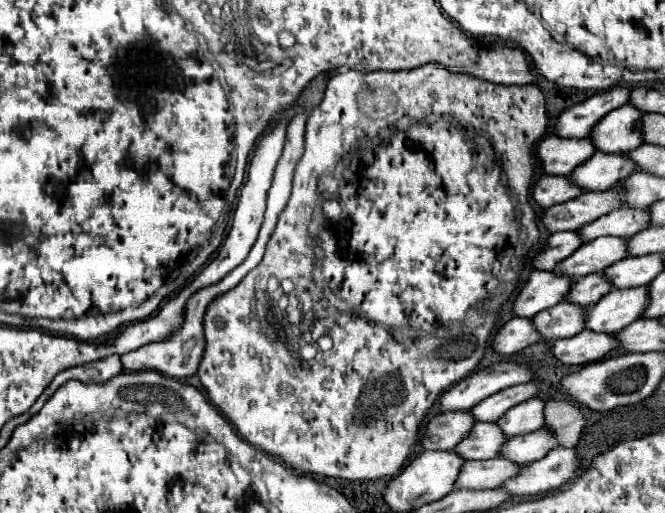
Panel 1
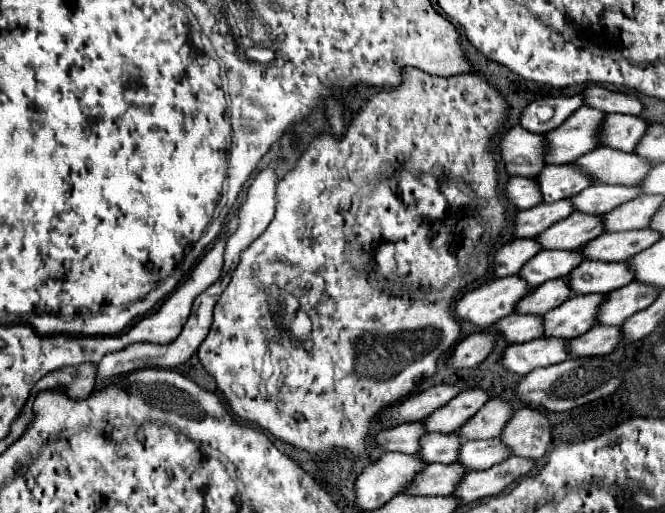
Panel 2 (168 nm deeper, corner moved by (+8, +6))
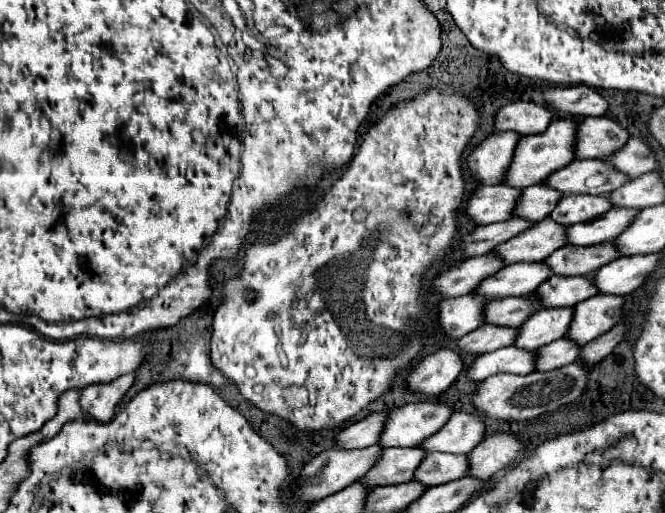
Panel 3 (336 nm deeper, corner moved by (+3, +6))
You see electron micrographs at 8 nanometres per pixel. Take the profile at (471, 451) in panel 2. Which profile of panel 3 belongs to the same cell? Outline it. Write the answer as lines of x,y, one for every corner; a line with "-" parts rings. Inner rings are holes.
429,453
425,459
419,463
415,469
413,481
425,485
425,487
435,487
449,483
453,479
461,479
467,475
469,461
467,455
449,455
449,453

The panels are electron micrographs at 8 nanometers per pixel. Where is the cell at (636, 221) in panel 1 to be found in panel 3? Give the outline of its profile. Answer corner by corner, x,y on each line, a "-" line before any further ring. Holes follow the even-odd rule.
551,217
535,223
529,231
515,235
513,239
501,243
491,253
501,257
505,265
511,263
533,263
547,259
555,249
565,245
565,227
555,223

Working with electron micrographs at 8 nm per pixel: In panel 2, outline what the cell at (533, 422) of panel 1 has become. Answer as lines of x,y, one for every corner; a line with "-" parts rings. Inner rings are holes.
492,397
458,433
462,439
492,439
504,431
504,423
512,419
512,403

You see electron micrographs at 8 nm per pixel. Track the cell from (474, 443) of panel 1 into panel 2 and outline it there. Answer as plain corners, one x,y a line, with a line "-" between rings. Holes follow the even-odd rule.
430,433
422,437
420,457
428,463
452,463
456,459
456,447
462,443
456,433

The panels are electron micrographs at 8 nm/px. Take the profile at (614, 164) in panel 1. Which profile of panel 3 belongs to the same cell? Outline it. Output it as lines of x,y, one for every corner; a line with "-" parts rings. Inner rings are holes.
543,183
525,187
521,191
521,199
517,199
517,211
513,215
537,223
537,221
549,217
549,213
553,211
553,207
557,205
557,201
561,197
563,197
561,193
553,191
551,187
547,187

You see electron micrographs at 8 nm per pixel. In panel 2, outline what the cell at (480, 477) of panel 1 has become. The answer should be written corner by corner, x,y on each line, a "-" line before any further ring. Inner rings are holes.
430,463
410,485
410,495
450,495
468,469
460,463

